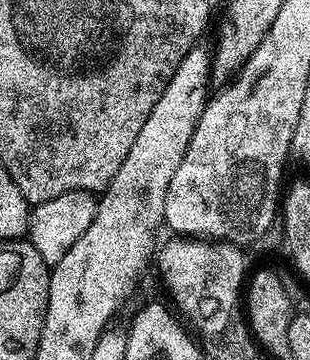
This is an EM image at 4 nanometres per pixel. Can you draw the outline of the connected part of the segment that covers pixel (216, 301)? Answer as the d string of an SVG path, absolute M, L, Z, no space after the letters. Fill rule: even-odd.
M169 238L165 245L160 245L155 256L155 268L161 271L161 280L165 283L165 288L169 291L169 296L173 299L172 307L186 321L190 320L201 332L206 332L209 336L220 337L224 333L230 320L234 319L236 310L239 308L239 297L243 292L243 285L247 280L245 272L245 256L240 247L228 242L218 242L212 238Z

